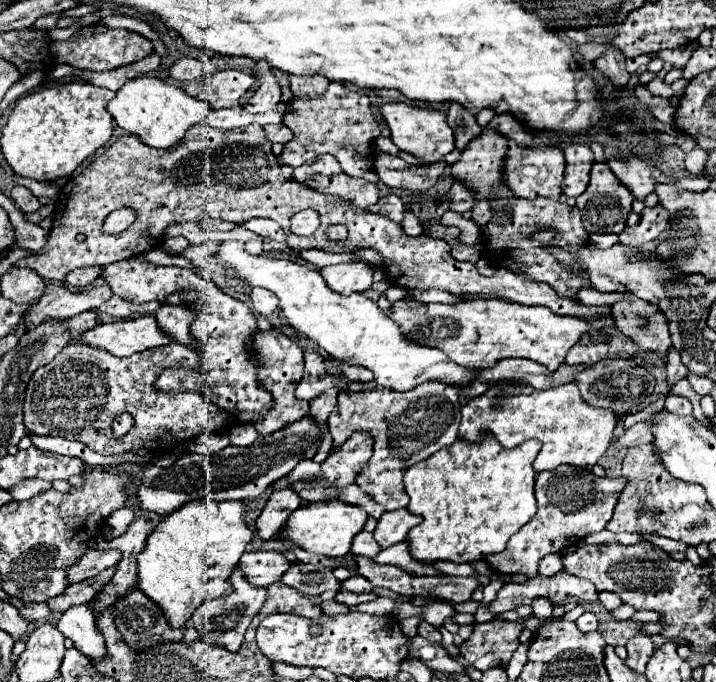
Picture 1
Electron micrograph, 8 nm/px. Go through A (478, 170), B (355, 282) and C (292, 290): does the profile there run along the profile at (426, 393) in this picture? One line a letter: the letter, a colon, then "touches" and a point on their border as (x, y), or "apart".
A: apart
B: apart
C: touches (418, 385)

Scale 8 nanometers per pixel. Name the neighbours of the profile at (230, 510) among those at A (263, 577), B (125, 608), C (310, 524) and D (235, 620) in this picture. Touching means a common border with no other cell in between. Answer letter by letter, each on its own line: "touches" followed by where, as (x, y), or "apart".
A: touches (239, 559)
B: touches (160, 608)
C: apart
D: touches (217, 597)

